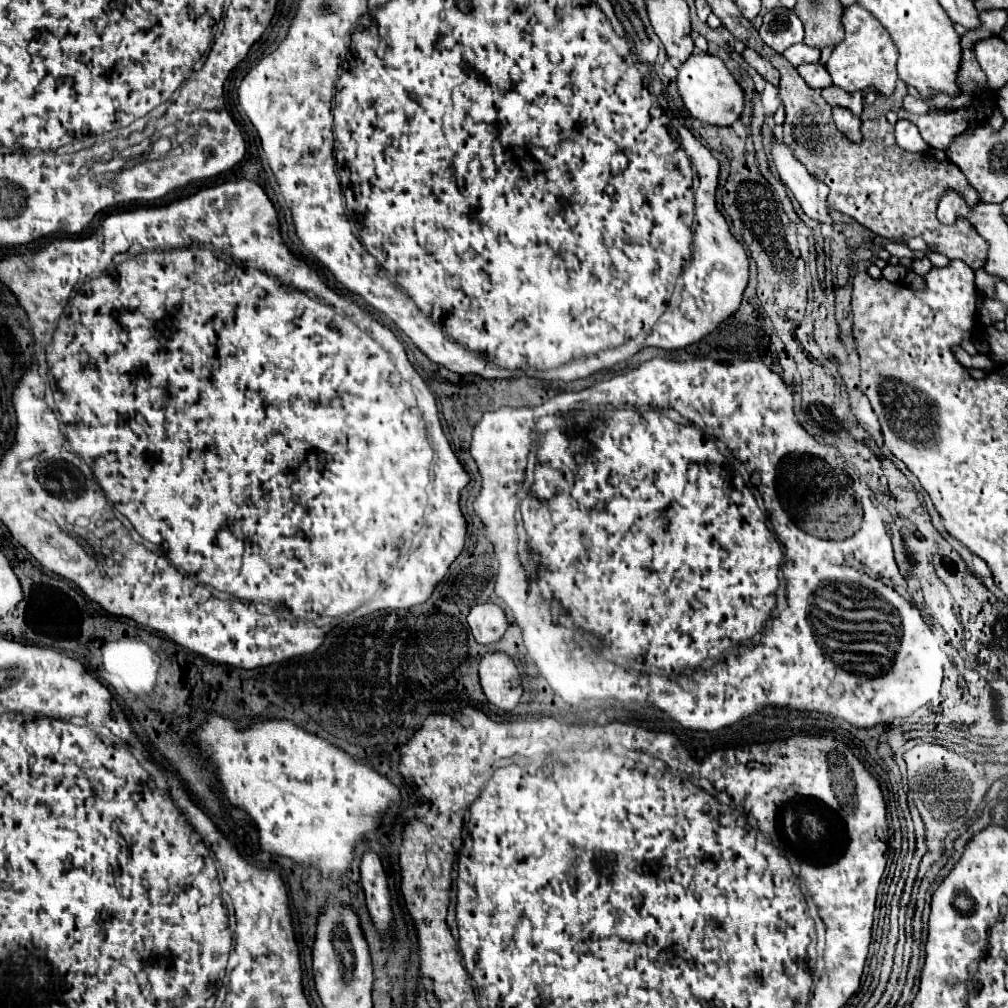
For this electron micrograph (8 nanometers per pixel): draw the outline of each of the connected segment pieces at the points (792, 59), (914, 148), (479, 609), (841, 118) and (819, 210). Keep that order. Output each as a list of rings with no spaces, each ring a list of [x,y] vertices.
[[[800,42],[800,44],[794,44],[794,46],[786,48],[786,50],[782,52],[782,56],[784,56],[792,66],[800,66],[800,64],[804,64],[804,62],[818,62],[820,50],[814,50],[814,48],[810,48],[810,46],[806,46],[804,42]]]
[[[900,118],[896,122],[896,140],[898,140],[898,146],[902,146],[904,150],[910,150],[910,152],[924,152],[928,148],[928,144],[922,140],[918,128],[906,118]]]
[[[496,604],[472,606],[472,610],[468,614],[468,624],[470,624],[470,630],[478,644],[498,642],[508,628],[506,612]]]
[[[834,108],[834,122],[838,126],[838,130],[842,130],[852,142],[862,142],[862,120],[854,114],[850,114],[850,110],[838,110]]]
[[[776,142],[772,148],[772,158],[780,174],[780,180],[792,190],[794,198],[800,202],[806,216],[810,216],[820,224],[832,224],[826,206],[828,186],[818,182],[818,178],[810,176],[808,170],[792,156],[792,150],[788,146]]]

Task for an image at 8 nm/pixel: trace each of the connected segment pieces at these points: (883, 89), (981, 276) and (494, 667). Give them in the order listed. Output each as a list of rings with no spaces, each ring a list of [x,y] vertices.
[[[860,4],[844,8],[842,26],[846,30],[846,38],[832,50],[832,56],[826,66],[834,84],[846,92],[862,92],[864,88],[874,88],[882,96],[892,96],[898,80],[898,48],[892,42],[888,30]]]
[[[980,268],[978,272],[974,272],[974,278],[976,278],[976,290],[978,290],[978,294],[982,292],[984,298],[994,300],[994,282],[992,282],[992,276],[984,268]]]
[[[486,652],[480,662],[480,684],[486,698],[502,708],[514,710],[522,696],[520,674],[514,660],[504,652]]]

